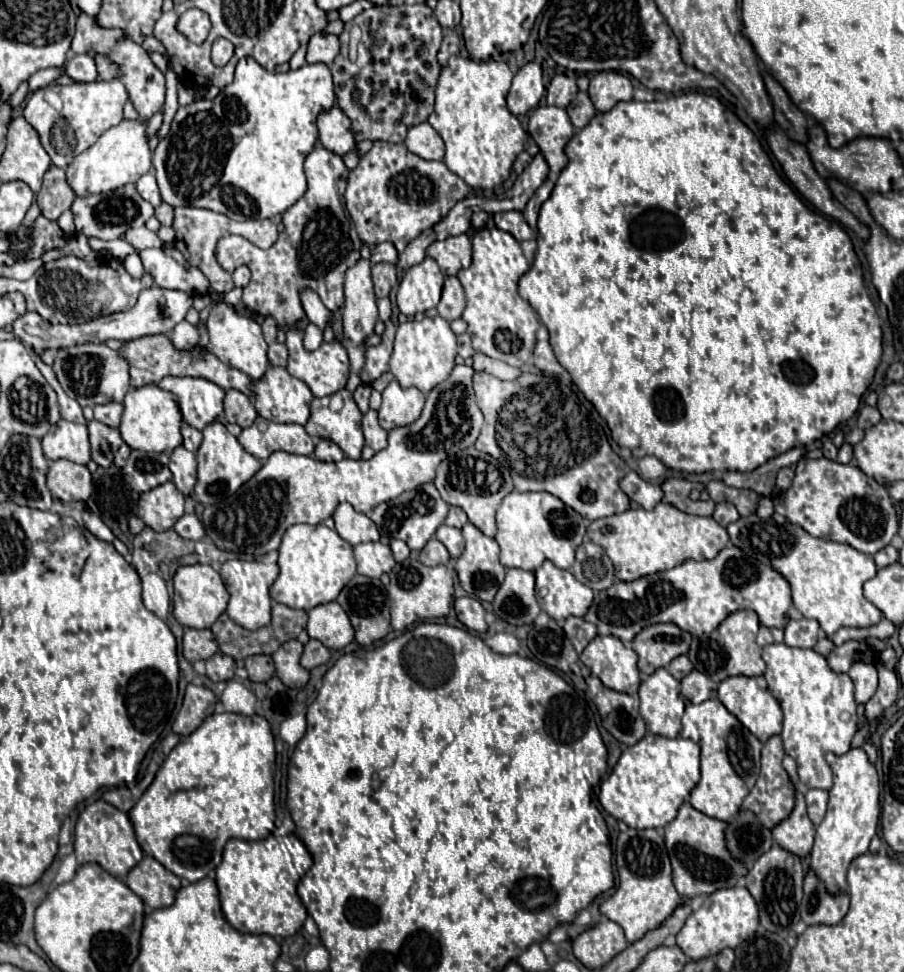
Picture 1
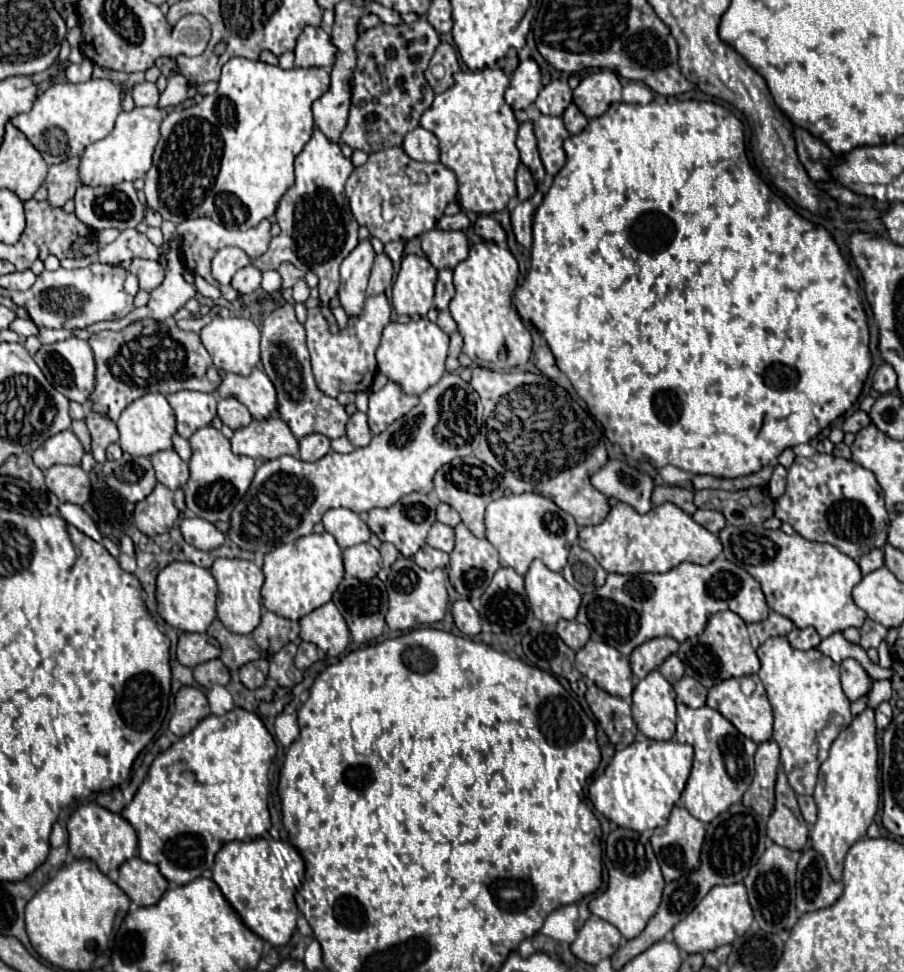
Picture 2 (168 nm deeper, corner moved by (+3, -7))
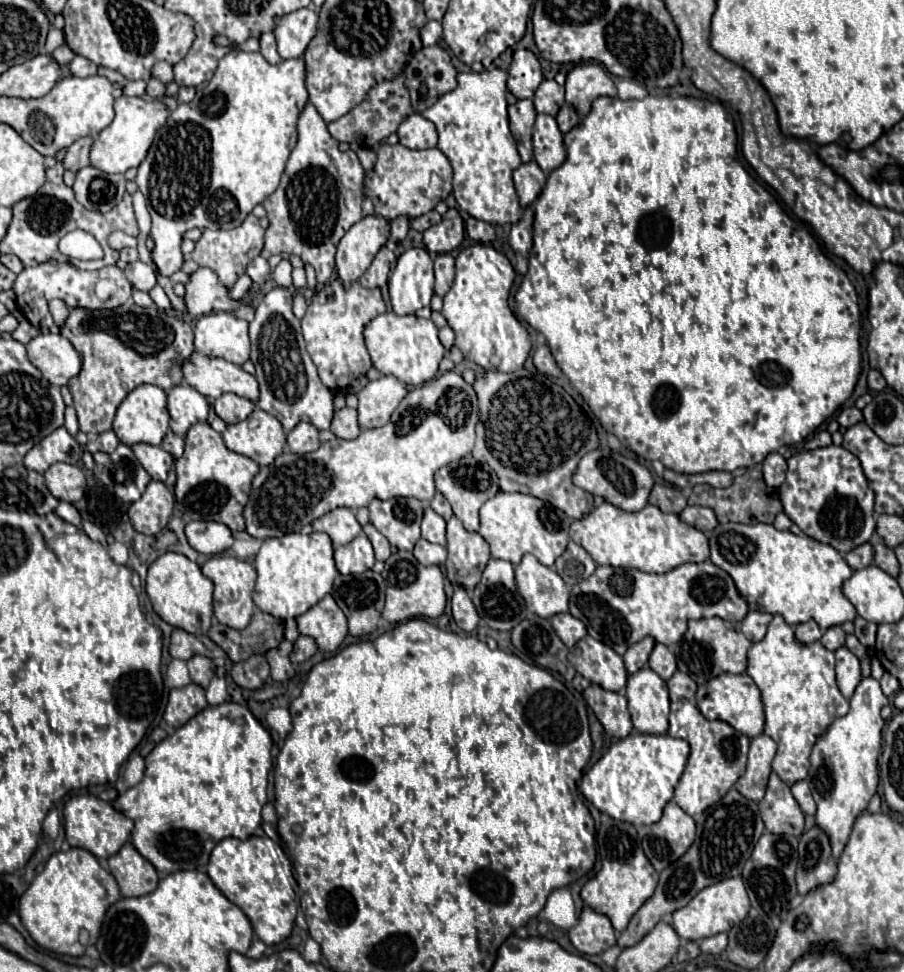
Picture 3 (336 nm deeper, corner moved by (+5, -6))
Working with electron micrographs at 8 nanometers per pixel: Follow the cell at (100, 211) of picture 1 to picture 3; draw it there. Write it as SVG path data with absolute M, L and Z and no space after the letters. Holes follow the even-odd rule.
M84 167L76 173L74 195L84 209L108 213L122 201L124 193L126 193L124 175L104 175L94 167Z

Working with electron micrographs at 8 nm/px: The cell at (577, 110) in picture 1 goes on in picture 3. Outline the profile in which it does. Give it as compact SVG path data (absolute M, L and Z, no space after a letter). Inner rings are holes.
M564 105L564 107L558 111L556 121L558 121L558 127L560 127L562 133L568 133L572 127L576 127L576 125L580 123L576 111L574 111L570 105Z

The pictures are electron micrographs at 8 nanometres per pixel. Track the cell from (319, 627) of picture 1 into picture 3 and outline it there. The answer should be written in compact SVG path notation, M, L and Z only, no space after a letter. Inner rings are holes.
M326 595L320 603L300 615L296 621L300 635L312 637L320 651L336 651L348 635L346 617L332 599L332 595Z

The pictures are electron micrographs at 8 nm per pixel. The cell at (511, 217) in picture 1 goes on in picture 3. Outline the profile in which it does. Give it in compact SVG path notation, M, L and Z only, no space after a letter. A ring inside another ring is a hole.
M466 217L466 233L470 239L478 241L478 243L490 243L496 239L496 231L490 223L474 219L474 217Z

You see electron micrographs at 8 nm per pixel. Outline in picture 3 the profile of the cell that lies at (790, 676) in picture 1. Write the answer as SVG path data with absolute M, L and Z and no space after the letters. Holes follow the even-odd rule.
M774 615L766 637L750 647L746 671L762 691L766 713L764 735L778 743L772 769L786 785L794 785L808 775L814 743L838 717L844 717L850 707L836 685L834 653L824 649L820 641L810 645L798 643L792 627L780 615Z

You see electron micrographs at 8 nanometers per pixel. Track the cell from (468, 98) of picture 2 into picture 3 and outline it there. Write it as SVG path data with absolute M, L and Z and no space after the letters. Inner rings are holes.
M493 67L481 72L459 72L458 87L422 111L422 117L436 125L438 149L454 169L458 207L476 219L498 225L516 223L522 213L512 181L512 173L522 161L508 127L506 107L506 73Z

